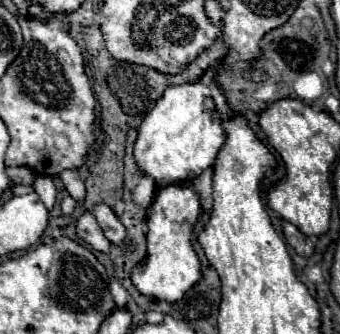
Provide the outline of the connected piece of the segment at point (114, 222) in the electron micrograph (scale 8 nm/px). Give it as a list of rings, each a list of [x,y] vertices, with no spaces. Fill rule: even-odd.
[[[100,203],[100,205],[96,205],[92,209],[92,213],[98,219],[98,225],[102,227],[102,231],[104,231],[104,235],[106,235],[108,241],[118,243],[118,241],[122,241],[122,237],[126,237],[126,229],[122,227],[122,223],[118,221],[116,213],[108,205]]]

